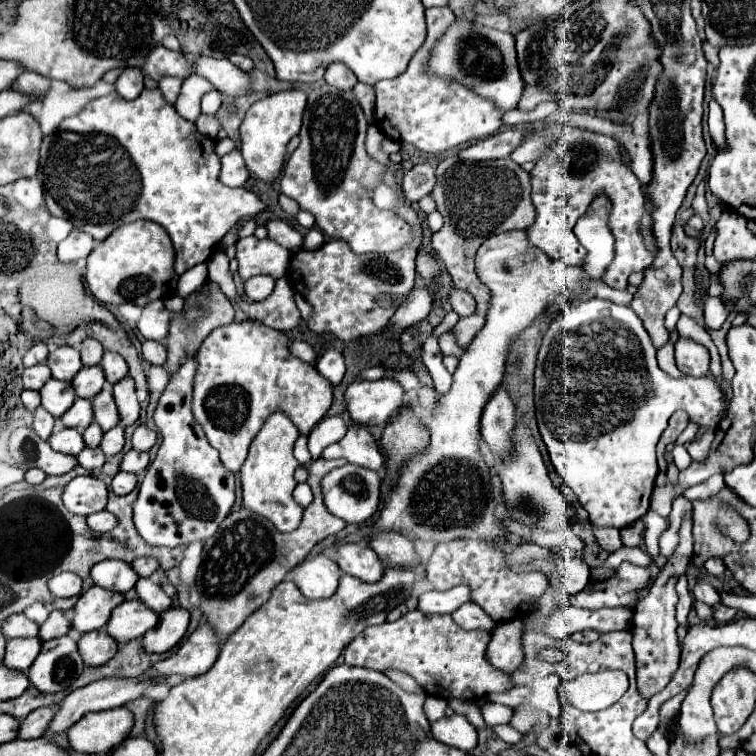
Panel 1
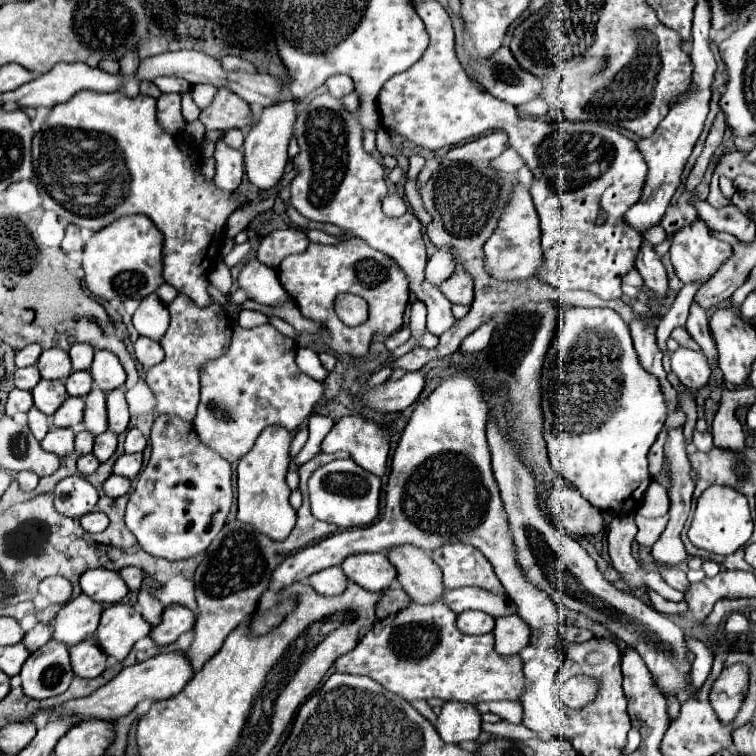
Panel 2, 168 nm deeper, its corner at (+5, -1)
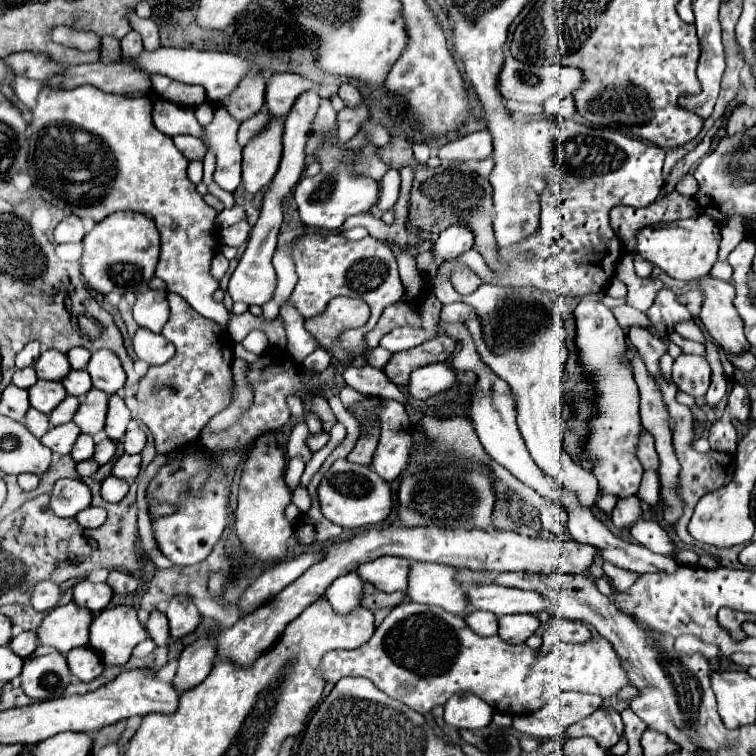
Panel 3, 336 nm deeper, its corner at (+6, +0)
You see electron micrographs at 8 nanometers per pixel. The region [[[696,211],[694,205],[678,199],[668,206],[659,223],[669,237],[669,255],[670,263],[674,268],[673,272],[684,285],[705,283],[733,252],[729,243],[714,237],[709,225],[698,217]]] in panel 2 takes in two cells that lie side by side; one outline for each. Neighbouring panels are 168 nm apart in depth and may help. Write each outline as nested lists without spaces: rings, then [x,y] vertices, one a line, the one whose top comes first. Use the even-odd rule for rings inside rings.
[[[679,199],[668,206],[664,216],[660,220],[660,226],[666,230],[668,237],[675,229],[680,229],[683,225],[688,225],[698,219],[696,207],[688,202],[681,202]]]
[[[700,217],[688,225],[683,225],[680,229],[675,229],[675,232],[669,236],[669,244],[670,263],[674,268],[673,272],[684,285],[705,283],[733,252],[729,243],[714,237],[709,225],[706,225],[706,221]]]

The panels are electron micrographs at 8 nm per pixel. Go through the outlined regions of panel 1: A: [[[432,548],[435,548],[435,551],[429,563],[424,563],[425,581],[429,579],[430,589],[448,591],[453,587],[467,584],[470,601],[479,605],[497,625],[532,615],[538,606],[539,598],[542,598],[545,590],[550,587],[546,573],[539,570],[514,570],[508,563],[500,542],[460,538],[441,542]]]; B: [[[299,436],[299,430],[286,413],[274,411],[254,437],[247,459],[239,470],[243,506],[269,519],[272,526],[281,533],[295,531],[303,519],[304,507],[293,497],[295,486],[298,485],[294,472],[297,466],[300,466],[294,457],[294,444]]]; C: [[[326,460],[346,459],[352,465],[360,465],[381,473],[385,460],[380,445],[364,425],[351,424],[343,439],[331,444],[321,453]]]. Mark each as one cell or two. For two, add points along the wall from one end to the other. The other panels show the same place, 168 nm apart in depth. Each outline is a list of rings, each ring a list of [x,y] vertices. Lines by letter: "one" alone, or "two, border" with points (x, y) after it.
A: one
B: one
C: one

